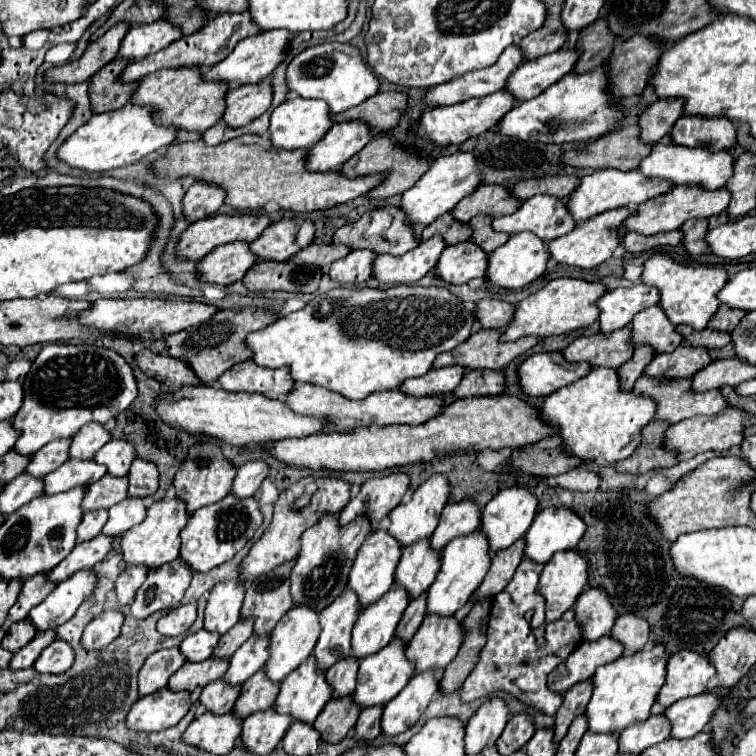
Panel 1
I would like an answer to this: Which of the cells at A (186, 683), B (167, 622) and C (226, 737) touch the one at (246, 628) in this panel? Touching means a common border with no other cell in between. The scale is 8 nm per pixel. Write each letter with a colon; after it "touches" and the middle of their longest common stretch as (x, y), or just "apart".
A: touches (220, 658)
B: apart
C: apart

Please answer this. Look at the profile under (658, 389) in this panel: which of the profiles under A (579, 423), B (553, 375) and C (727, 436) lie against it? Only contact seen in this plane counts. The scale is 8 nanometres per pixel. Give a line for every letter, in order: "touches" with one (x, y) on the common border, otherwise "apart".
A: touches (648, 397)
B: apart
C: touches (699, 415)

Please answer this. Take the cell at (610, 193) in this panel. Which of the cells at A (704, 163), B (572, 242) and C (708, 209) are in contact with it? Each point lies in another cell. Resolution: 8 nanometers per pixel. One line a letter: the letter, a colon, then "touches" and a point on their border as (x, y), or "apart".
A: touches (656, 176)
B: touches (606, 210)
C: touches (656, 196)

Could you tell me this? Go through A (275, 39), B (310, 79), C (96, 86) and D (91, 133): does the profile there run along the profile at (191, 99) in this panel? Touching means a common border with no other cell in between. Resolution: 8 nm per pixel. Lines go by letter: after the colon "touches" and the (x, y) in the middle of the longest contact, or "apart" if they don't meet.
A: touches (215, 80)
B: apart
C: touches (135, 91)
D: touches (155, 114)

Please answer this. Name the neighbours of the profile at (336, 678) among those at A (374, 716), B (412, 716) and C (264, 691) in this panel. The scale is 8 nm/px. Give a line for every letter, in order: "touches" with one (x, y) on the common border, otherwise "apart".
A: apart
B: apart
C: apart

